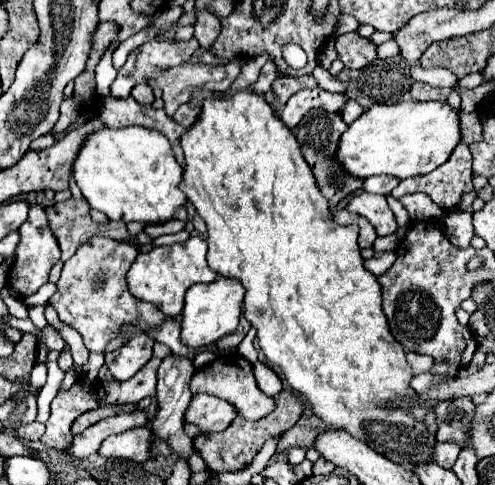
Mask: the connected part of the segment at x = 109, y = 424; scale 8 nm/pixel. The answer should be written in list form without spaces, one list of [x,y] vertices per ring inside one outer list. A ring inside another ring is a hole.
[[[133,410],[133,412],[123,412],[111,418],[105,418],[87,430],[83,430],[79,436],[73,438],[73,448],[69,448],[69,454],[73,458],[85,458],[89,454],[95,454],[101,446],[101,442],[113,434],[121,434],[125,430],[145,426],[147,424],[147,412],[145,410]]]

